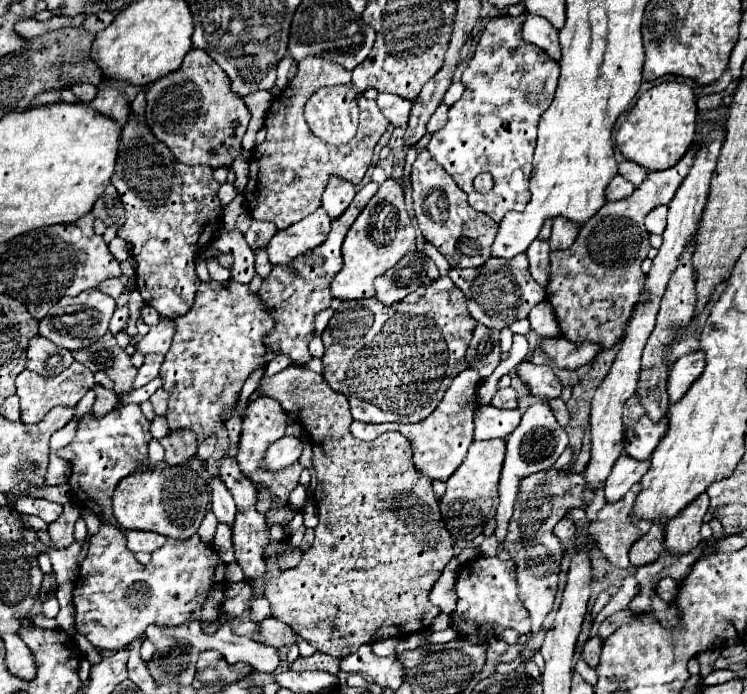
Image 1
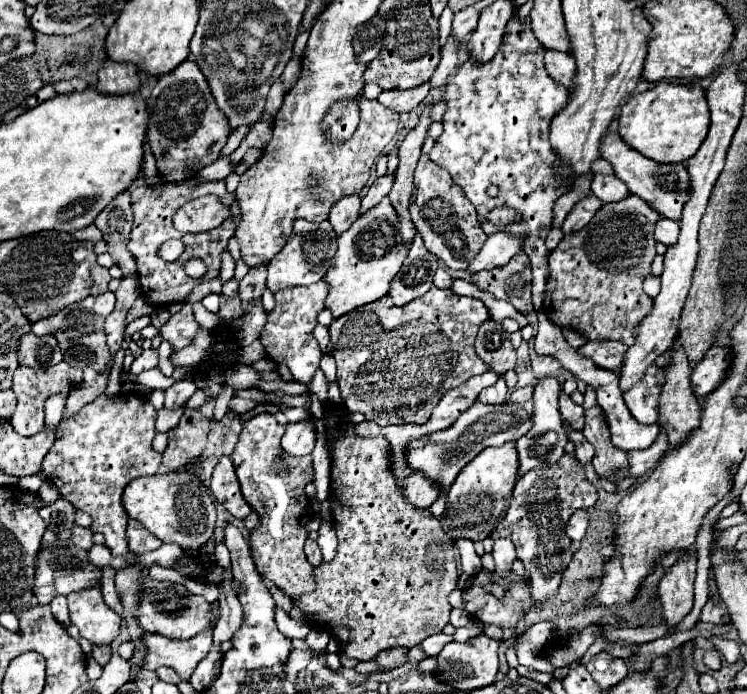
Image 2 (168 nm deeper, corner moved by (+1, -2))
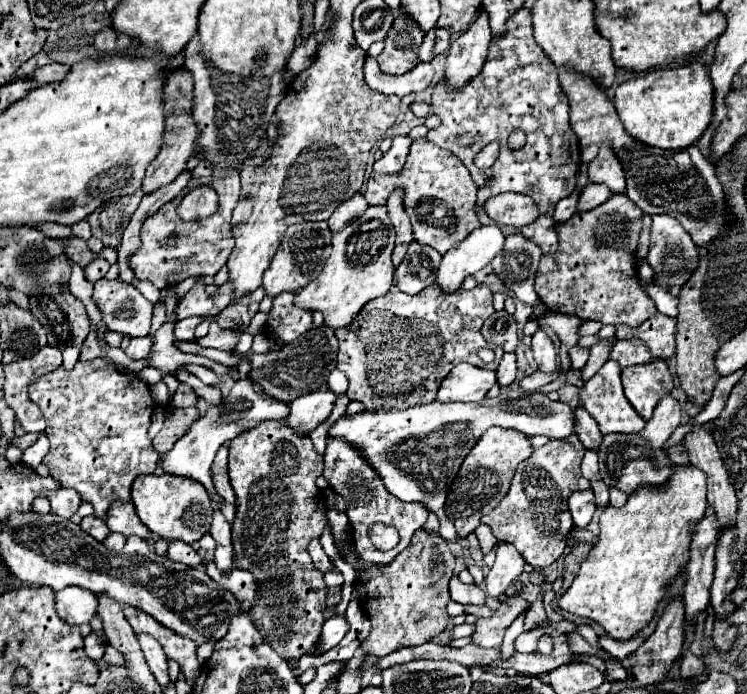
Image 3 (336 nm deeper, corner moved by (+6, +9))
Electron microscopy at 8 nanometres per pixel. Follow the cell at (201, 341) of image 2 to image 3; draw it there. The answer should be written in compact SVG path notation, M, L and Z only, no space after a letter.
M189 316L189 318L185 318L185 320L179 320L177 324L175 324L175 338L177 340L187 340L187 342L191 342L193 338L195 338L195 334L193 334L193 330L195 330L195 326L201 322L201 318L197 318L197 316Z

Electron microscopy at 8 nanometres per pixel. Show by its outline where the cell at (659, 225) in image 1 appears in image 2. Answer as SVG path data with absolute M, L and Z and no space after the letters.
M660 217L656 223L656 231L654 231L656 241L664 243L664 245L672 245L678 239L678 223L668 219L668 217Z

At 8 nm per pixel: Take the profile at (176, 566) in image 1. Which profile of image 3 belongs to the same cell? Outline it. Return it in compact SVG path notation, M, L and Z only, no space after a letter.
M63 588L55 592L55 610L71 626L87 624L97 614L97 596L85 588Z

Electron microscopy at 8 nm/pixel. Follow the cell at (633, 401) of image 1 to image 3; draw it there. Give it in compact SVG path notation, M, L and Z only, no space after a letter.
M665 360L623 368L625 396L643 420L653 416L657 402L673 390L673 374Z

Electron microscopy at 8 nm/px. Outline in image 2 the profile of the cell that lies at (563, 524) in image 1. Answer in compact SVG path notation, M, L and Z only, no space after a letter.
M576 511L568 523L566 523L566 535L572 539L572 541L580 541L586 533L586 525L588 525L588 511Z

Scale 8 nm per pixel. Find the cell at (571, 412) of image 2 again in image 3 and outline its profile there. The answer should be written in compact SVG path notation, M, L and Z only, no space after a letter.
M575 408L575 416L577 416L577 436L583 442L583 446L587 450L597 450L603 434L599 430L599 426L595 424L593 416L585 410L585 408Z

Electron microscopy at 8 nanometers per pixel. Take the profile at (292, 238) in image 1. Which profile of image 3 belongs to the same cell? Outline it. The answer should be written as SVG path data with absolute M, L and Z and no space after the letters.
M303 222L287 228L283 244L279 246L271 268L263 276L263 290L269 298L281 292L299 292L319 276L331 254L331 230L327 222Z

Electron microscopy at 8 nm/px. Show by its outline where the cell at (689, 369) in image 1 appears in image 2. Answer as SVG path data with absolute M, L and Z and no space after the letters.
M712 347L704 355L704 359L692 367L690 383L694 395L698 399L706 397L712 391L712 387L716 387L724 379L728 365L730 365L728 347Z

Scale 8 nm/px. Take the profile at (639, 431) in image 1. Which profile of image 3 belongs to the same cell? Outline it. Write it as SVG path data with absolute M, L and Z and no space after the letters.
M615 360L605 362L605 366L591 378L585 382L585 386L579 392L581 404L583 408L597 420L599 428L603 434L613 434L613 432L641 432L645 426L645 420L631 408L631 404L627 404L625 396L623 396L623 386L621 386L621 366L615 364Z

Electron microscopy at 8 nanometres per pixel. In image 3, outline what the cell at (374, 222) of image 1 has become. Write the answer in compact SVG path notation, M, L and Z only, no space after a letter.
M371 206L359 220L333 234L331 246L333 252L323 272L317 280L297 292L295 306L309 312L319 310L323 314L325 326L335 330L349 326L367 302L387 294L387 290L393 286L395 268L391 264L391 252L395 246L395 230L389 220L387 208Z

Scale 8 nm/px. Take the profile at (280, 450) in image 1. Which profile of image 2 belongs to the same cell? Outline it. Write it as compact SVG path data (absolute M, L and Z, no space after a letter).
M290 423L282 437L282 449L292 457L304 457L312 453L314 443L316 435L310 423Z

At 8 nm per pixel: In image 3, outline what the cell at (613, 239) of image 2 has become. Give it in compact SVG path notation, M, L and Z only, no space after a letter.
M625 194L611 196L605 204L589 210L589 212L575 212L571 220L565 224L557 224L557 238L559 248L555 256L543 256L535 276L535 292L539 294L541 302L559 314L575 314L585 320L597 320L601 324L627 324L639 326L649 316L657 312L655 302L649 294L639 286L637 270L635 270L635 250L641 232L641 216L643 210L637 208Z

